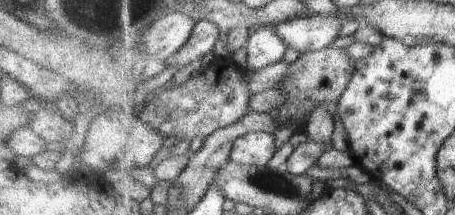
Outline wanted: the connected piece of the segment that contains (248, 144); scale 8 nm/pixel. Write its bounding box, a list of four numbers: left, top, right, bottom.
[231,132,276,167]

